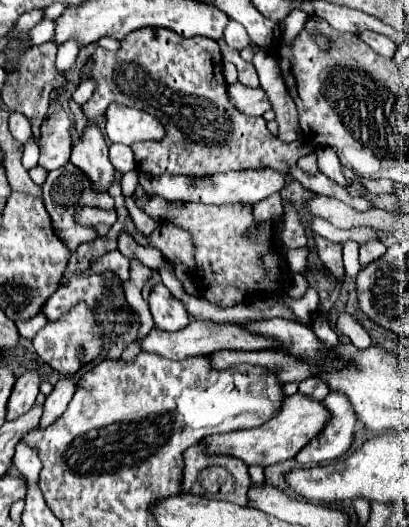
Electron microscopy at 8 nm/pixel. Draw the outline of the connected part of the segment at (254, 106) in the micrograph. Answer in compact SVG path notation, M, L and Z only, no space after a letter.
M237 81L228 86L228 95L233 106L238 106L238 110L250 116L262 116L272 108L270 98L262 88L248 88Z

